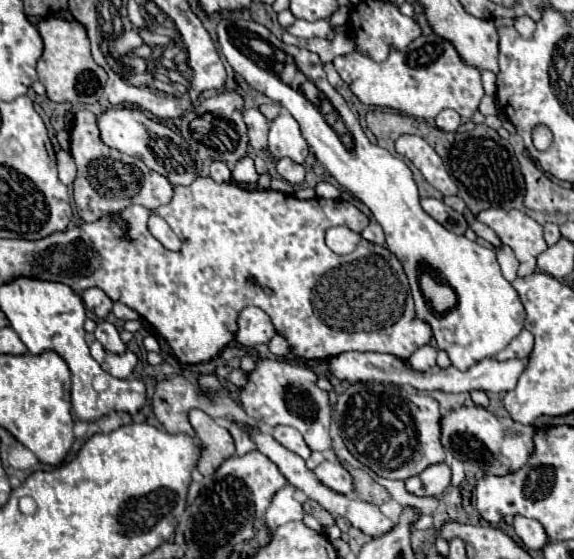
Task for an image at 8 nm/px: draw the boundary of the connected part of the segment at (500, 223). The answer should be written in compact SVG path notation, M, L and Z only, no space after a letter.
M504 208L484 210L478 214L478 218L498 234L502 244L514 250L516 258L520 260L518 276L530 276L536 272L536 258L546 250L542 226L536 220L520 210Z

